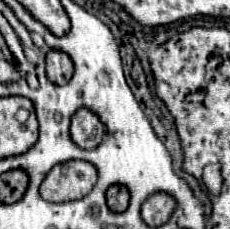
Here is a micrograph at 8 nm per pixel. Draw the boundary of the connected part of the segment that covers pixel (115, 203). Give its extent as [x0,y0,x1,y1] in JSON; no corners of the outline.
[107,186,129,212]

